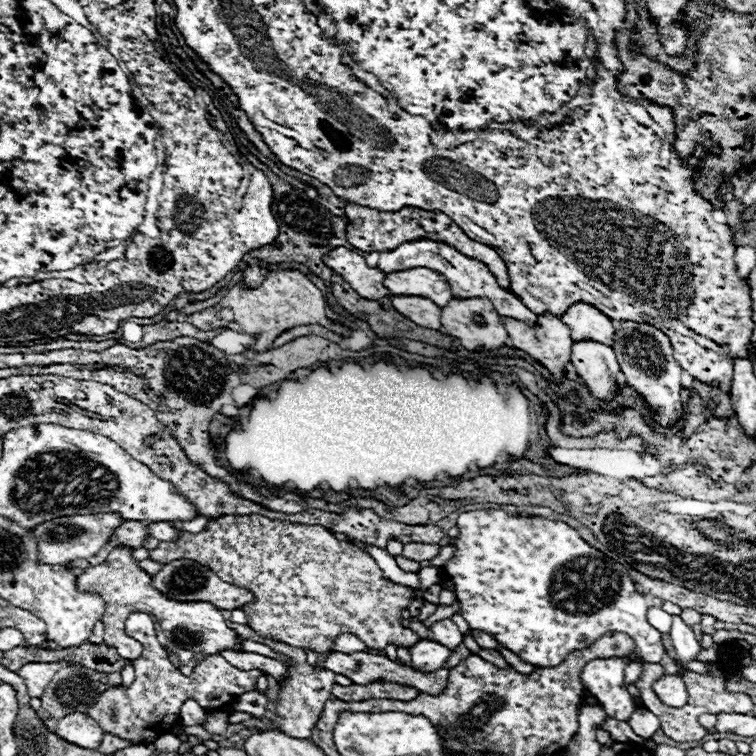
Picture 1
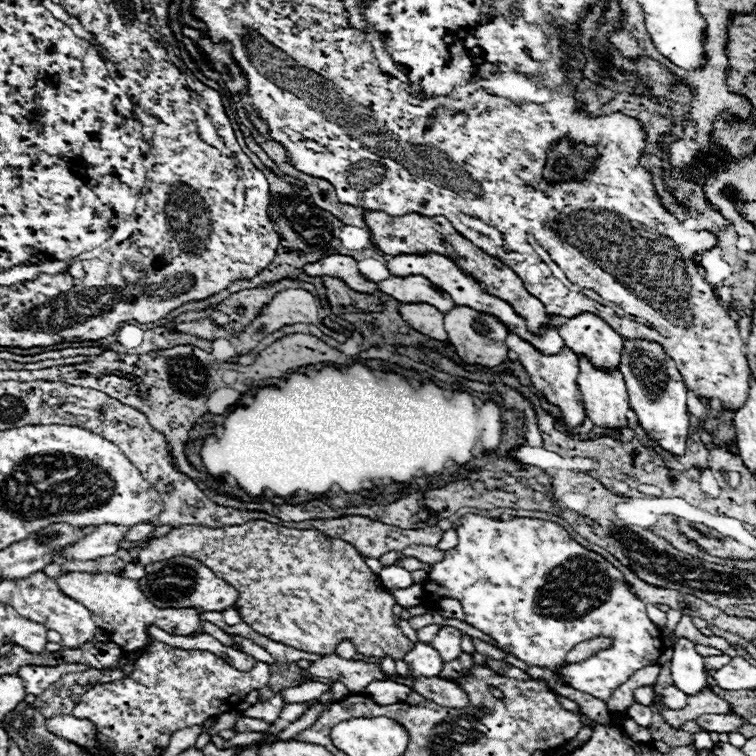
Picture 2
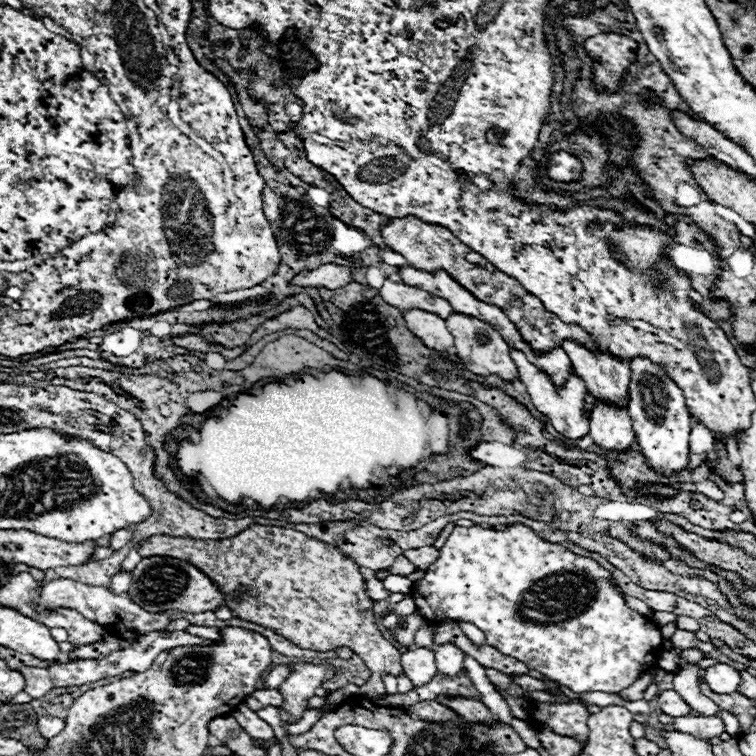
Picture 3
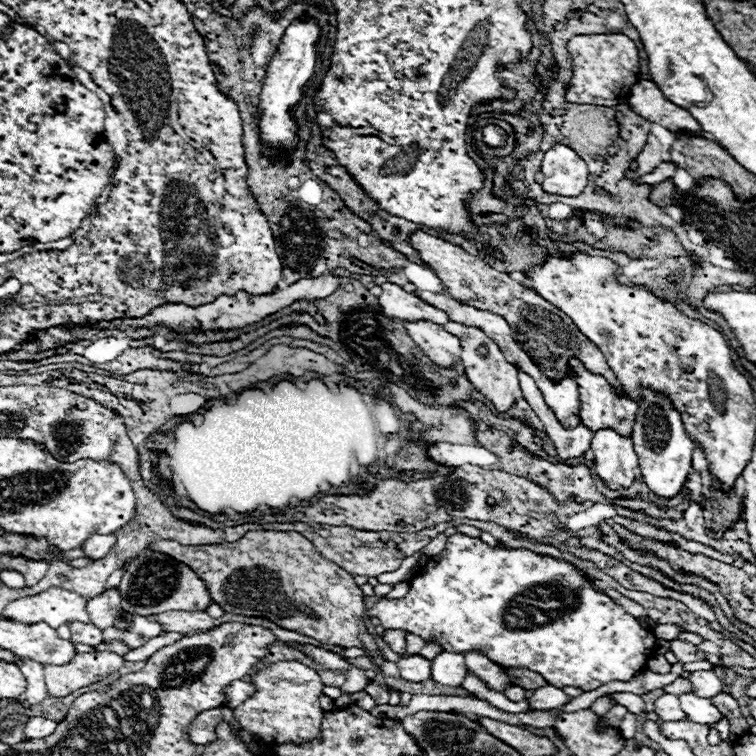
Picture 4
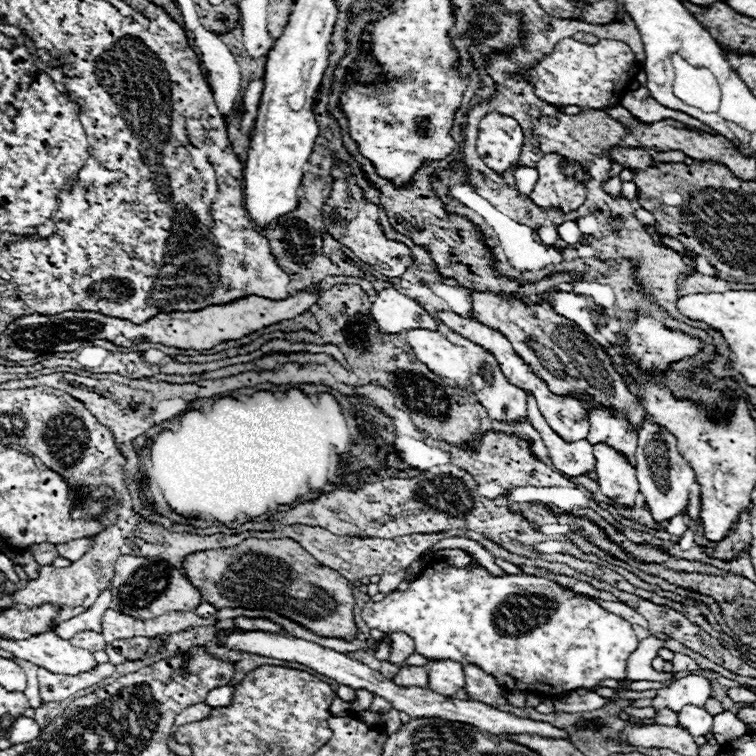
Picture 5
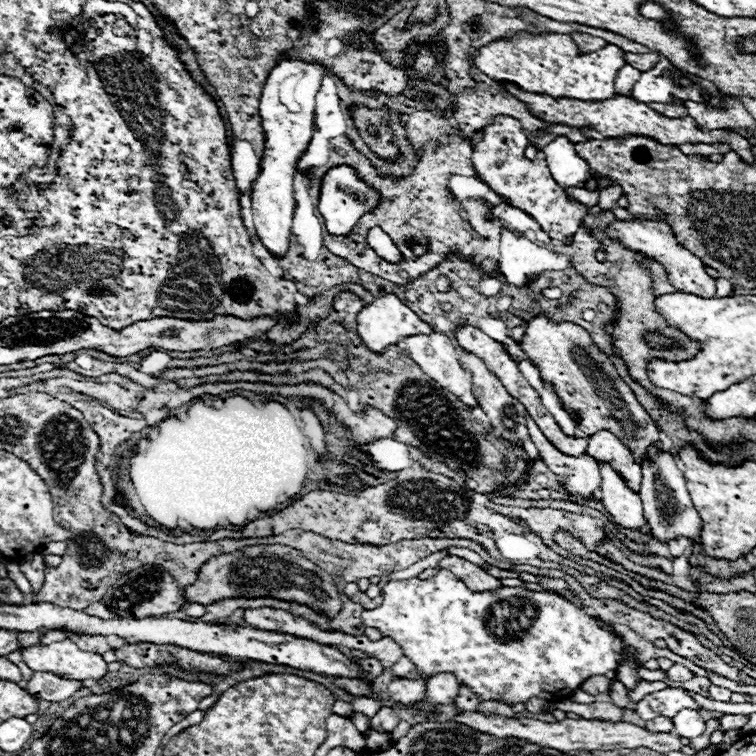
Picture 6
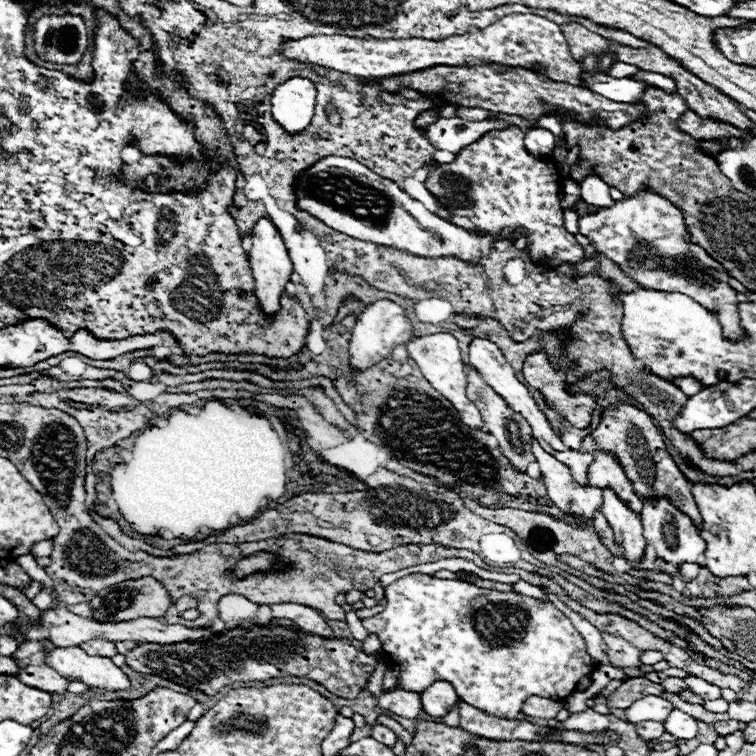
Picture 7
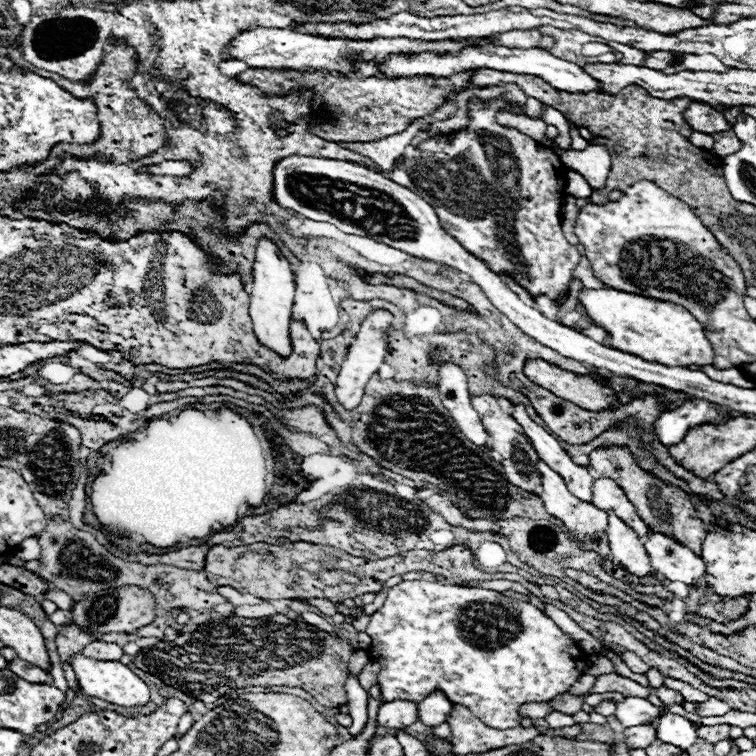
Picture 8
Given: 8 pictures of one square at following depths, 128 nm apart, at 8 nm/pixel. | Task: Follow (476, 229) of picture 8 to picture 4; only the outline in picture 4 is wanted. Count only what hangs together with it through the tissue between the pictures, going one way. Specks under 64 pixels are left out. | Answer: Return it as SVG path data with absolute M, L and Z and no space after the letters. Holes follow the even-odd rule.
M484 126L484 142L488 146L502 146L504 144L504 130L500 130L498 126ZM556 144L544 154L542 174L542 188L560 196L578 196L588 184L586 162L564 144Z

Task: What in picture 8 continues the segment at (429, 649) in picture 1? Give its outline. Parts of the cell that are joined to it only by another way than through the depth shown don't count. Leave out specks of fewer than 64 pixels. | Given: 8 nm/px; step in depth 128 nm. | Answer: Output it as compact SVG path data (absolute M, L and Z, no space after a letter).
M408 700L382 702L378 708L378 722L388 728L406 728L418 720L418 706Z

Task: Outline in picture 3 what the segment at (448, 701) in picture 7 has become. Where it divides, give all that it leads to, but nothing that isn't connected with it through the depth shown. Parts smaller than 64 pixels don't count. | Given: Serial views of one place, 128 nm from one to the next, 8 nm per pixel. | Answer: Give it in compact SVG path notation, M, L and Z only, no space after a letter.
M450 642L438 646L434 650L434 654L436 654L438 672L442 672L442 674L454 676L454 674L458 674L464 668L464 652L458 646L450 644Z

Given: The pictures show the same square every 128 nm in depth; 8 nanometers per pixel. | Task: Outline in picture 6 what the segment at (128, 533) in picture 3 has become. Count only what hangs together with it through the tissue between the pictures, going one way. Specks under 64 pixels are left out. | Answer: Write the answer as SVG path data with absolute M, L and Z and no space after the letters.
M50 542L48 546L42 546L40 548L40 554L46 556L46 554L58 554L58 556L64 556L68 550L68 542Z

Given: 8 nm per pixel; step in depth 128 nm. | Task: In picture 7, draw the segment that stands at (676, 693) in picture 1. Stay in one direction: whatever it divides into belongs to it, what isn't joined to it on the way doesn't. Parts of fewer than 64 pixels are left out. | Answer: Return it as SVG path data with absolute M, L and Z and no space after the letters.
M640 722L640 724L636 724L636 732L640 734L640 738L644 738L644 740L656 740L656 738L660 738L666 730L664 730L664 724L662 722Z

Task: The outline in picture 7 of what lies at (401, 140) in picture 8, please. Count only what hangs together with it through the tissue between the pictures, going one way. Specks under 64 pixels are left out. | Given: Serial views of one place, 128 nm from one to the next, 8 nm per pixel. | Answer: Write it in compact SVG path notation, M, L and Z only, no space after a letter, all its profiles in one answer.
M438 118L426 128L426 138L438 148L456 154L460 148L476 142L486 130L486 122L468 122L464 118Z

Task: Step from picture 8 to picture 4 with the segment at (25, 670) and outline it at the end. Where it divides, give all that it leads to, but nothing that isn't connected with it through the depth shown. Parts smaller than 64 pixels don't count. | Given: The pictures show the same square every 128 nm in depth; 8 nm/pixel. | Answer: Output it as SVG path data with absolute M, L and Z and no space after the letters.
M90 652L90 654L76 654L64 666L44 666L44 678L48 686L48 694L62 698L72 694L78 688L90 686L100 682L102 678L110 676L112 672L126 666L124 656L114 652Z

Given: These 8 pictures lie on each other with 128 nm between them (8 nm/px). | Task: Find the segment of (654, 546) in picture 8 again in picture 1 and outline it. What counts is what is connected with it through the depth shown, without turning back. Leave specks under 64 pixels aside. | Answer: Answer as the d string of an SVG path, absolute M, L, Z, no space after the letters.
M614 320L614 344L612 344L626 382L644 396L644 400L656 408L654 422L660 426L670 426L682 416L680 400L680 366L672 356L672 344L668 336L646 322Z

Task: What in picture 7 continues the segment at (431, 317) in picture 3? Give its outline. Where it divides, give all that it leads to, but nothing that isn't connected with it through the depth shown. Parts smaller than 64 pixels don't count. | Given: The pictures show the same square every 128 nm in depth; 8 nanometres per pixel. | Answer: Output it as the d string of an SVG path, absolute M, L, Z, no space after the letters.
M440 332L440 334L430 334L430 336L422 336L422 338L414 338L406 344L408 356L420 366L424 378L428 378L428 382L444 396L452 402L452 406L456 406L460 418L464 424L468 426L480 426L480 410L476 408L476 404L466 396L466 368L464 368L464 360L460 356L460 348L458 342L452 334L448 332Z

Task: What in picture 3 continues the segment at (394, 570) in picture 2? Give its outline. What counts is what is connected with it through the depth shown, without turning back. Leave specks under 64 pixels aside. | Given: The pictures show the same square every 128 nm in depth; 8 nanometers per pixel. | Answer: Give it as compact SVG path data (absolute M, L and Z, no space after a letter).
M388 574L382 580L382 584L390 592L402 592L402 594L410 594L412 592L412 582L406 576L400 576L400 574Z

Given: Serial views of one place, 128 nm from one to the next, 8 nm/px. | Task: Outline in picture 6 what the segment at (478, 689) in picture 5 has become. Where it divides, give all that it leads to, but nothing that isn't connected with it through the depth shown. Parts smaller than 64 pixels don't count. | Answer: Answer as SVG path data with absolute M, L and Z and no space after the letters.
M468 686L460 688L460 694L456 696L456 710L476 710L480 704L482 700Z

